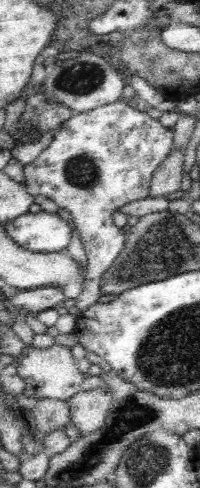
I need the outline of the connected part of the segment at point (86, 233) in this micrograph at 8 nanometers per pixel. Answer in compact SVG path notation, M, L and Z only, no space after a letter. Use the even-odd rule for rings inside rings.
M130 85L126 93L104 107L96 107L86 113L76 113L66 121L66 127L42 149L40 155L24 165L24 187L32 195L44 195L52 199L60 209L72 213L74 225L80 233L80 243L88 255L90 281L86 291L76 299L76 311L82 315L92 309L102 297L102 275L122 255L128 229L114 225L114 211L126 205L150 197L154 173L166 159L168 151L176 145L174 131L160 125L160 119L152 119L148 113L134 109L138 91Z

